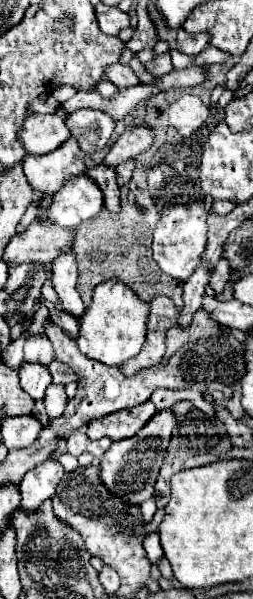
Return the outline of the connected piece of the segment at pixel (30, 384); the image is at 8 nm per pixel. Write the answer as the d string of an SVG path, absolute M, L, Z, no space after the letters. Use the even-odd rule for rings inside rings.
M24 362L24 364L22 364L20 386L22 386L22 388L24 388L24 392L26 392L28 396L32 396L36 402L44 400L46 388L48 388L50 384L52 384L52 378L50 378L48 368L34 366L34 364L28 364L28 362Z

